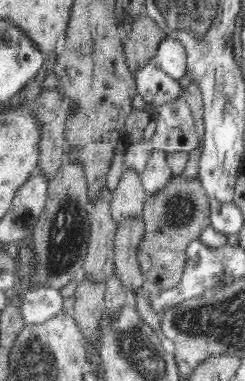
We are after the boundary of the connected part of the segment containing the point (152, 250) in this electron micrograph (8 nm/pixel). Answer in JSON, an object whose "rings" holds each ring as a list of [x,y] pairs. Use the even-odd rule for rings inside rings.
{"rings":[[[171,176],[161,192],[147,195],[142,216],[145,230],[137,251],[141,272],[155,286],[173,288],[181,280],[188,244],[211,226],[210,198],[198,176],[191,180]]]}

